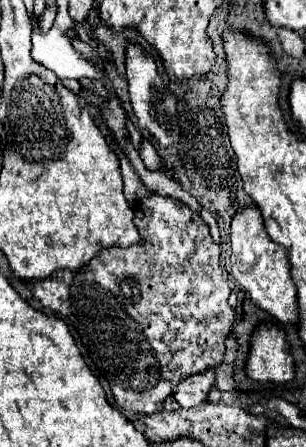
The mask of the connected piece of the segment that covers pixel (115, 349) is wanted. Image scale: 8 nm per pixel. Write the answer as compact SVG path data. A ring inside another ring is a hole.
M151 194L151 196L145 196L145 198L137 200L134 224L139 230L139 234L141 234L141 240L143 240L141 244L133 244L129 248L121 248L121 246L103 248L101 252L97 252L95 258L89 260L89 264L83 266L83 270L79 270L79 272L59 270L59 272L51 274L45 280L37 280L37 282L33 280L31 286L33 286L33 296L37 300L41 300L41 304L45 308L51 308L53 312L57 312L61 316L71 316L71 320L75 324L75 330L83 338L83 344L89 350L89 356L95 362L99 374L109 382L117 406L123 408L123 410L153 414L153 412L159 412L163 408L163 400L169 394L173 394L173 390L177 388L177 384L181 380L185 380L187 376L193 376L193 374L201 374L205 370L215 370L217 366L223 364L223 360L225 360L225 340L231 334L235 310L227 304L227 298L229 298L231 290L229 290L229 284L223 280L223 272L221 272L221 266L219 266L219 246L211 240L209 226L201 220L199 214L195 214L187 206L181 208L181 202L177 202L175 198L165 198L165 196Z

